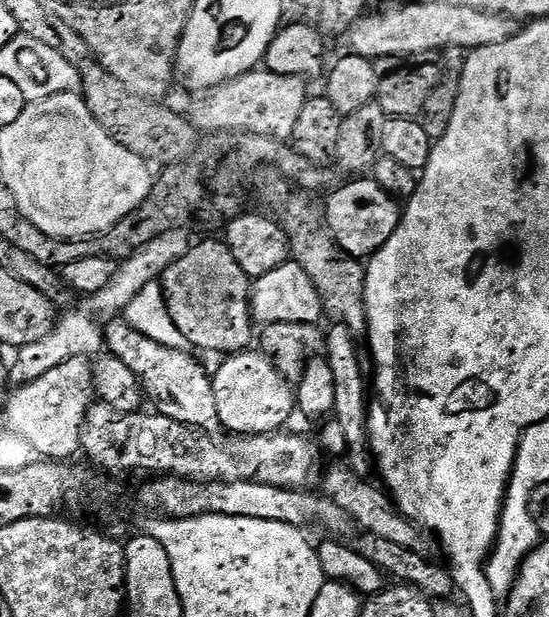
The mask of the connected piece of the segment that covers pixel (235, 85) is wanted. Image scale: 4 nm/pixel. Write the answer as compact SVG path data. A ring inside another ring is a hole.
M259 67L236 79L220 83L215 89L199 92L188 117L194 122L195 129L206 135L219 131L255 133L289 142L296 131L296 118L308 96L306 85L307 82L301 77L276 75L265 67Z

